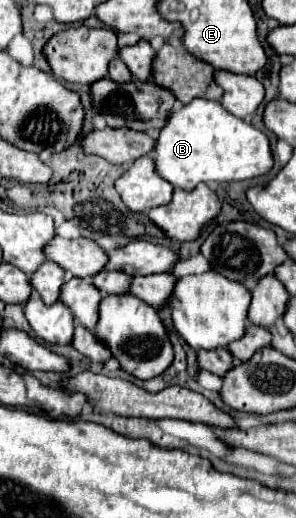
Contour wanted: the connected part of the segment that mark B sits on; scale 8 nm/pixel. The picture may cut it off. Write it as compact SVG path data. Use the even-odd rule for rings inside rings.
M195 98L189 104L175 106L169 112L169 120L159 132L159 138L155 142L155 170L161 178L165 178L175 188L193 190L199 182L237 182L237 180L251 180L265 172L269 172L273 166L273 156L269 148L267 136L253 128L251 124L243 122L241 118L229 114L217 100L205 100Z

